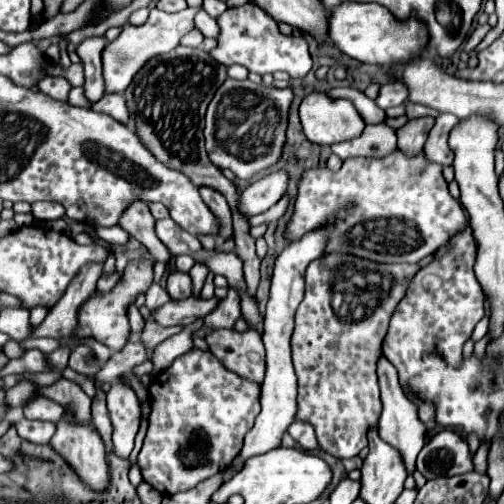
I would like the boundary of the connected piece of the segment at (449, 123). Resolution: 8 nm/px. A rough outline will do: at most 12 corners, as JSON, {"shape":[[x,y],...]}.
{"shape":[[439,115],[425,143],[427,161],[451,165],[449,133],[457,117]]}

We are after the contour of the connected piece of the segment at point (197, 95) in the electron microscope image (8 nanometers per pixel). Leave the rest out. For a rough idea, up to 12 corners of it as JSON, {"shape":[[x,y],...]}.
{"shape":[[201,47],[149,59],[123,97],[135,135],[233,213],[251,293],[261,261],[203,117],[227,67]]}

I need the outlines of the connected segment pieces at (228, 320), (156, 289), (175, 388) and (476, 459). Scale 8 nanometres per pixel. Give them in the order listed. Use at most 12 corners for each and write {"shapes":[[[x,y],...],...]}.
{"shapes":[[[229,295],[203,319],[205,329],[233,329],[239,297]],[[153,283],[147,291],[147,305],[151,311],[169,301],[167,291]],[[191,349],[149,383],[139,453],[163,495],[223,471],[259,385]],[[483,442],[473,457],[474,471],[487,471],[488,443]]]}

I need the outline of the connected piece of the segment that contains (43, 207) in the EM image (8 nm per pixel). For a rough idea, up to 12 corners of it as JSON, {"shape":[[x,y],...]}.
{"shape":[[35,203],[33,217],[55,221],[63,217],[63,207],[55,203]]}

